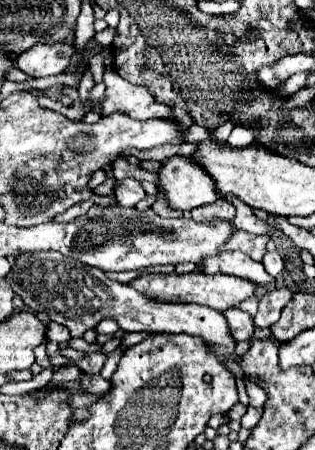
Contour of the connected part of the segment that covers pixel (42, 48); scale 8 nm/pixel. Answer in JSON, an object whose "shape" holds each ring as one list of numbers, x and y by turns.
{"shape":[[37,44,29,52,23,52,17,58,17,66,21,72,25,72,31,78,43,78,43,76,55,76,67,70,69,60,73,56,73,46,69,44]]}

